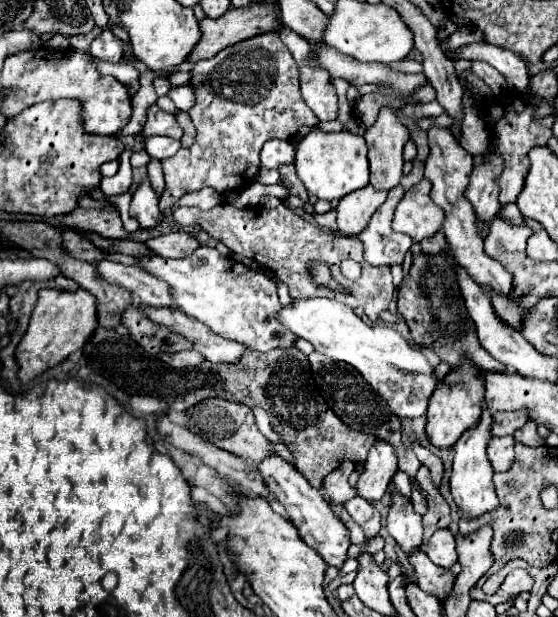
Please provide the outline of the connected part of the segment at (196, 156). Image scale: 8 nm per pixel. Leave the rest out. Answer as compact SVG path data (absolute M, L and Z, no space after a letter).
M265 32L241 40L239 44L221 50L217 56L209 60L195 62L189 82L189 86L195 92L195 104L189 110L189 116L195 124L196 139L190 148L181 148L175 156L163 160L165 190L161 194L161 204L159 204L159 212L161 212L159 222L165 220L165 212L171 210L177 204L177 200L187 192L201 190L205 186L211 186L219 194L227 194L231 190L233 192L243 190L247 184L253 182L253 176L257 178L259 174L259 152L267 140L273 138L293 140L301 126L319 124L313 110L301 98L299 84L301 84L299 66L275 32Z

